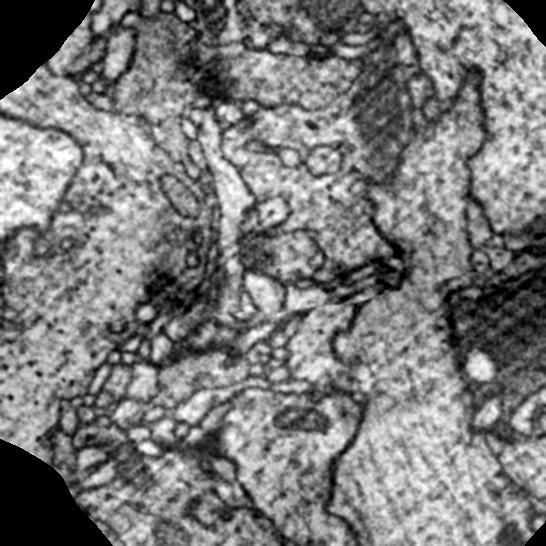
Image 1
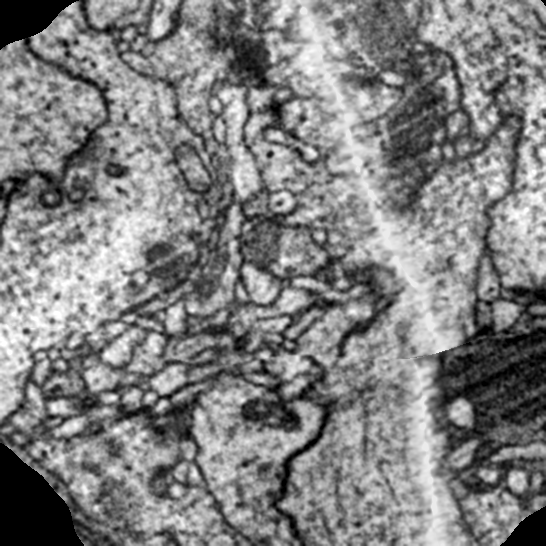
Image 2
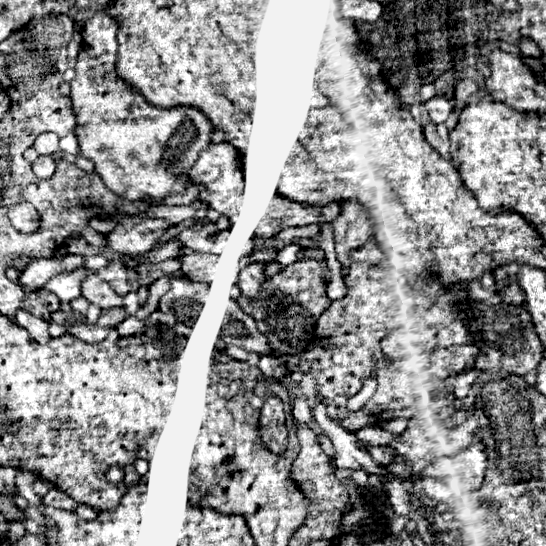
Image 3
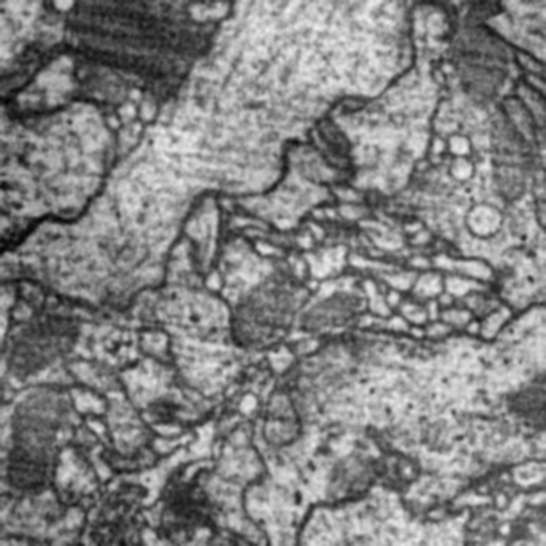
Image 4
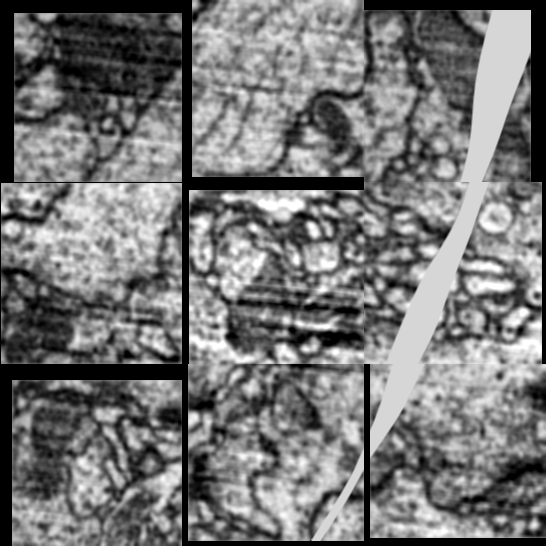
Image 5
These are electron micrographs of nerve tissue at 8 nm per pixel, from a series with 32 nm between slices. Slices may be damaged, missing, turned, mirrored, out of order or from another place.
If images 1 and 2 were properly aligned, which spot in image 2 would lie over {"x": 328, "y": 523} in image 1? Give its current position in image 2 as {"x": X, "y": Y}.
{"x": 276, "y": 520}

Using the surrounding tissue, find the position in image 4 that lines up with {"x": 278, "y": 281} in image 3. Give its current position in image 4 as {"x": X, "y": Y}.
{"x": 270, "y": 272}

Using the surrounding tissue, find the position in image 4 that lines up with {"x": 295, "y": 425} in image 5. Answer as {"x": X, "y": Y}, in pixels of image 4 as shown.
{"x": 286, "y": 439}

